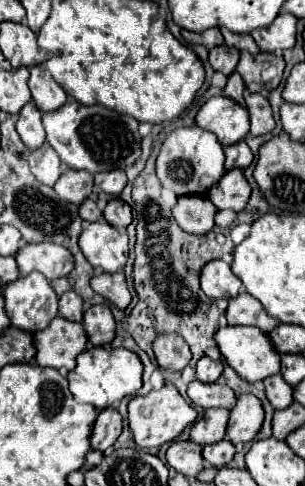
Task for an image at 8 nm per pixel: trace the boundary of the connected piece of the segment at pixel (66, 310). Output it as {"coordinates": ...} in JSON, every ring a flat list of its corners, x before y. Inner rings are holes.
{"coordinates":[[65,292,59,298,59,316,73,320,73,322,81,322,83,318,83,300,79,294,75,292]]}

